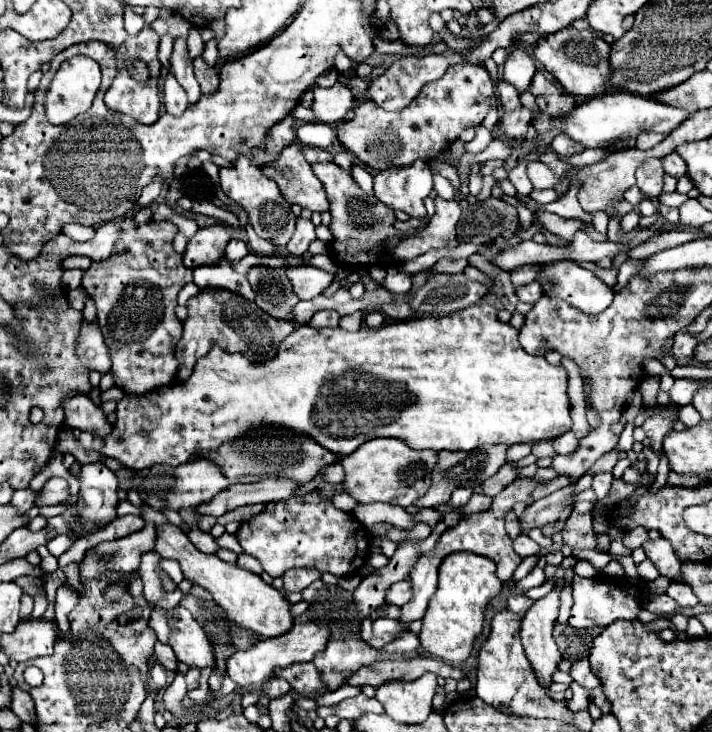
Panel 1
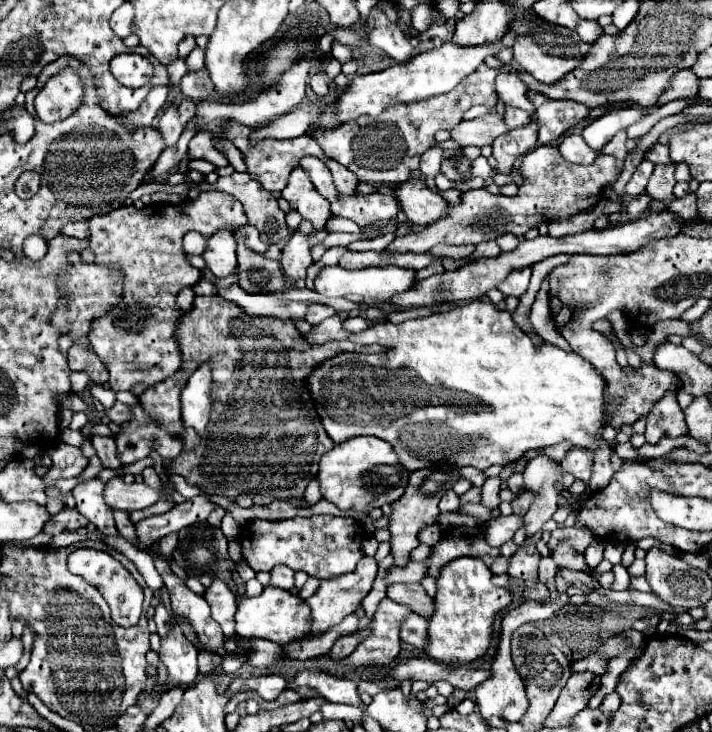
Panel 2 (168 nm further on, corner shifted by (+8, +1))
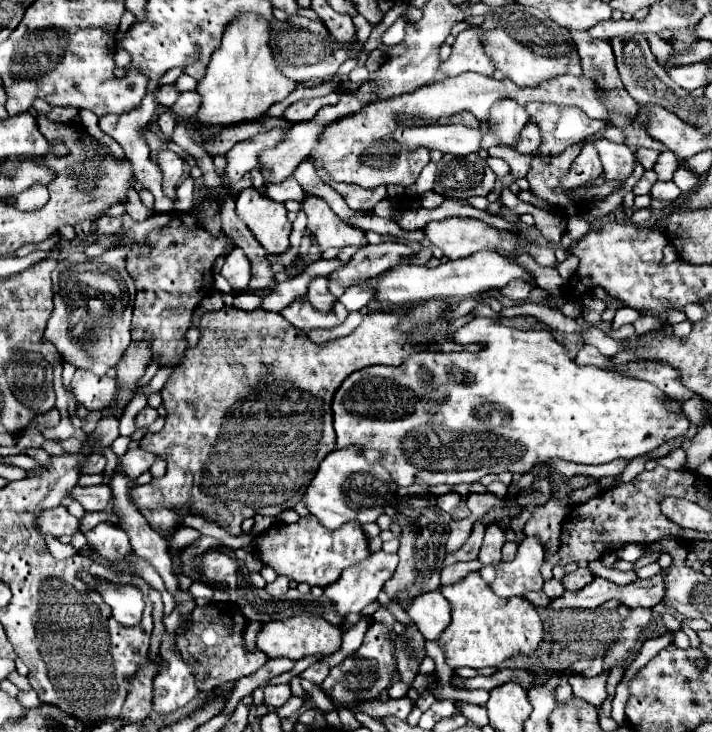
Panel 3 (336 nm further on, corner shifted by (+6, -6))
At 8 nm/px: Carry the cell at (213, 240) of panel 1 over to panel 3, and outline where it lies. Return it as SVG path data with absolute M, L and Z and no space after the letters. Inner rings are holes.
M235 247L233 253L229 253L225 257L221 275L229 281L229 285L235 293L247 291L249 279L251 279L251 267L249 267L249 259L245 257L245 253L239 247Z

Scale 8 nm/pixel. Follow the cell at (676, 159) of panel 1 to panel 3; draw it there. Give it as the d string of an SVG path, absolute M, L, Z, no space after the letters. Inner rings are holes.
M637 149L635 155L637 155L637 161L643 165L643 169L653 169L659 153L653 149Z

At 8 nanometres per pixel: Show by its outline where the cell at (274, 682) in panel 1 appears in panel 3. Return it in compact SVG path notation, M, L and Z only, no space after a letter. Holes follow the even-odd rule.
M267 685L263 689L263 695L265 695L265 705L281 707L291 697L291 687L289 685Z

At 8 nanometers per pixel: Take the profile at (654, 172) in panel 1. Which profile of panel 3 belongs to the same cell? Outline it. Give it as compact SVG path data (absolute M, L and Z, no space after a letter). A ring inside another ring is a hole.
M651 169L651 171L645 171L643 177L639 179L639 183L633 187L633 193L635 195L649 195L651 193L651 187L655 185L657 181L657 173Z

